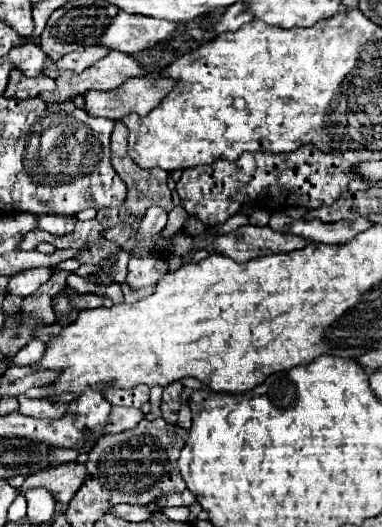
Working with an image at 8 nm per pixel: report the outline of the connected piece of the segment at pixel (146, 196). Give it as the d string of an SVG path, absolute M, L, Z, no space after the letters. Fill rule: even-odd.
M115 122L115 130L111 134L111 164L113 168L117 168L117 174L123 178L123 182L127 184L129 192L127 192L127 200L119 210L119 220L127 222L131 216L143 216L145 210L153 204L163 206L165 210L173 208L171 202L171 190L167 188L167 172L153 168L153 170L143 170L141 166L135 166L135 162L131 162L131 156L127 154L127 128L123 126L123 122Z

